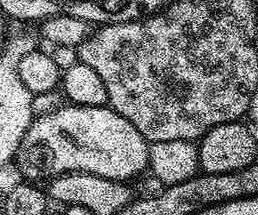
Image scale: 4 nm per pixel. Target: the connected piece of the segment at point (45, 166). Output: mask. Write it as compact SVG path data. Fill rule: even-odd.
M66 104L63 109L58 110L50 114L38 114L35 115L32 123L29 126L29 130L25 134L24 140L21 142L20 150L18 153L18 163L25 170L25 175L28 175L31 179L39 179L39 174L43 176L55 176L57 174L69 174L77 170L78 172L86 172L87 174L93 174L94 176L106 176L106 180L114 180L123 184L131 183L131 178L136 178L141 173L142 175L148 169L148 141L142 136L142 132L138 132L138 128L134 128L134 124L130 124L130 120L126 120L122 116L118 116L118 112L114 112L111 106L99 106L98 108L86 108L85 106L73 106Z

